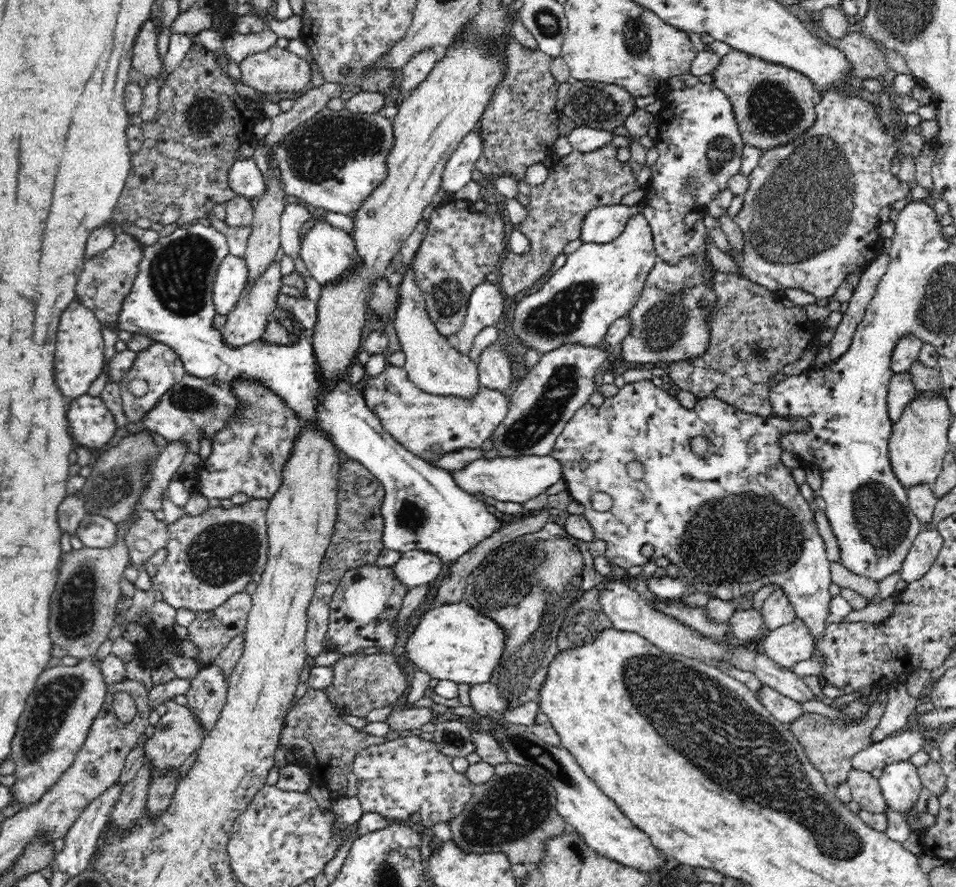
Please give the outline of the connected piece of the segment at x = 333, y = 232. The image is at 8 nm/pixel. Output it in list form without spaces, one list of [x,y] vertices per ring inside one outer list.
[[[323,218],[316,219],[316,224],[301,241],[301,257],[304,260],[307,270],[324,286],[340,277],[343,277],[348,271],[355,269],[361,262],[357,260],[356,245],[349,234],[330,225]]]

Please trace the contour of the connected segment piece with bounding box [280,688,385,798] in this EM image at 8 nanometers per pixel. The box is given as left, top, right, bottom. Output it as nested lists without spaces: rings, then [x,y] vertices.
[[[308,688],[304,696],[291,706],[281,731],[280,744],[285,746],[286,753],[293,752],[296,756],[293,764],[302,766],[311,776],[312,783],[326,787],[332,798],[357,796],[357,784],[351,776],[354,758],[360,750],[385,741],[384,737],[371,736],[362,730],[356,730],[343,722],[341,717],[325,691]]]

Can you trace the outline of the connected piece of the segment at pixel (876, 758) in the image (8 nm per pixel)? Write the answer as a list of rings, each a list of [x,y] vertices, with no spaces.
[[[917,726],[902,730],[897,735],[886,737],[880,742],[873,742],[872,746],[854,755],[852,766],[856,770],[870,773],[876,768],[884,769],[892,762],[909,760],[918,750],[922,750],[922,745],[928,741],[924,739],[924,732],[926,731],[918,729]]]

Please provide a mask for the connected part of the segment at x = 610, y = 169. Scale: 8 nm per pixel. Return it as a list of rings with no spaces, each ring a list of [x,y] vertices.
[[[608,144],[592,152],[573,150],[550,167],[545,182],[531,188],[528,195],[530,202],[525,206],[528,212],[526,219],[509,227],[528,238],[530,250],[519,255],[509,251],[497,266],[497,284],[504,296],[513,297],[542,280],[563,249],[570,242],[580,239],[584,217],[590,210],[599,206],[618,205],[622,196],[634,190],[637,178],[630,164],[622,164],[617,160],[616,149]]]

